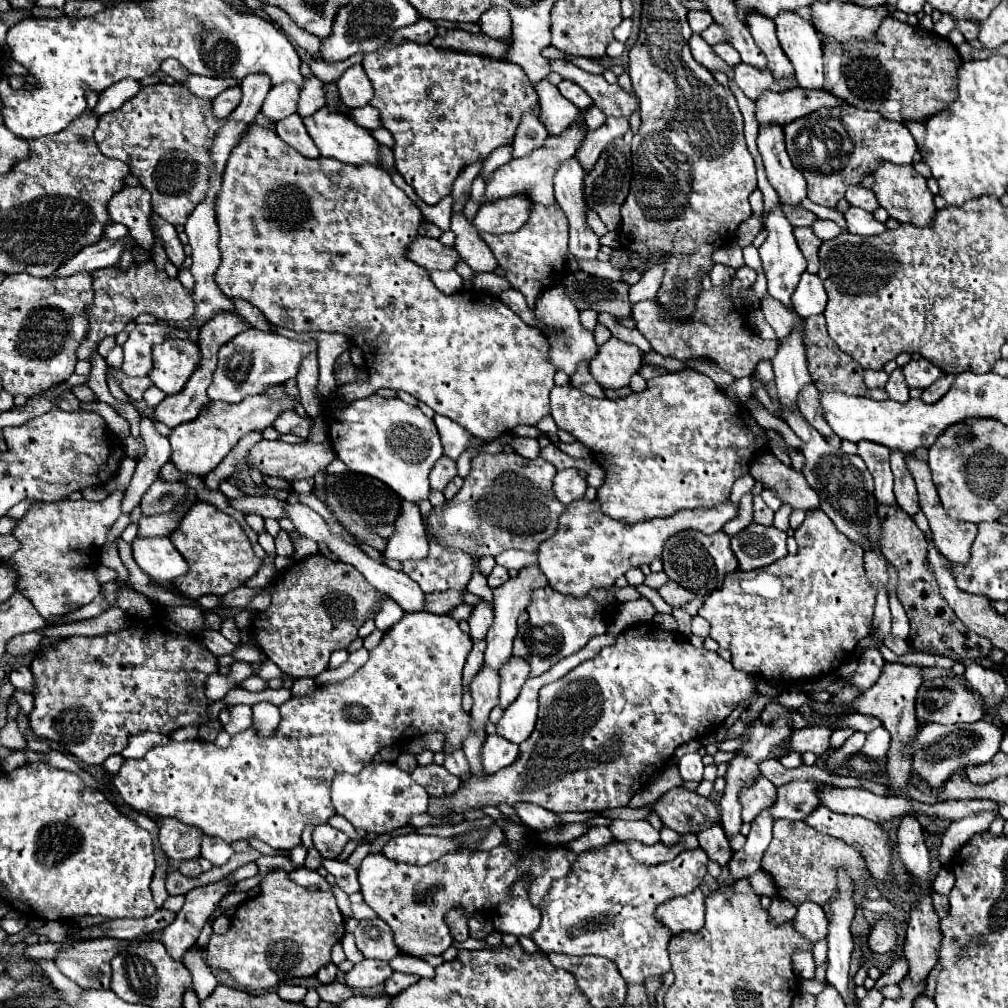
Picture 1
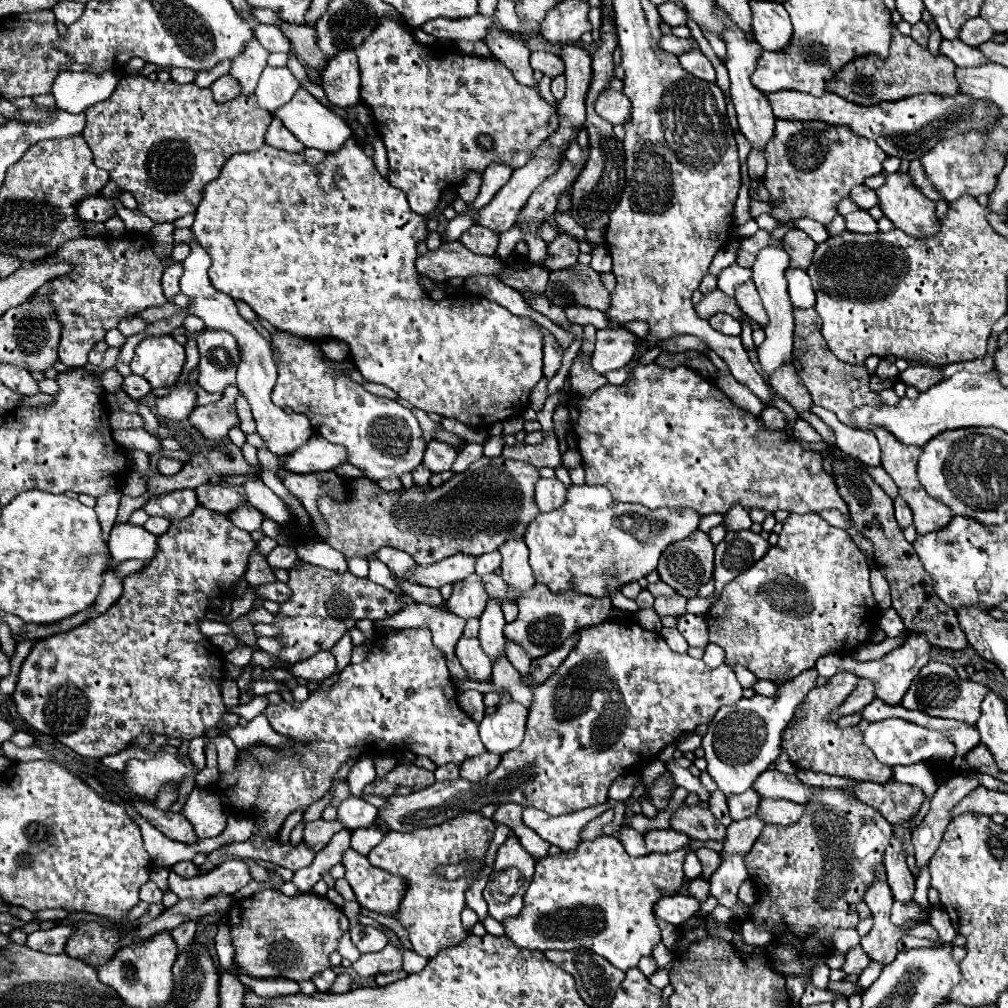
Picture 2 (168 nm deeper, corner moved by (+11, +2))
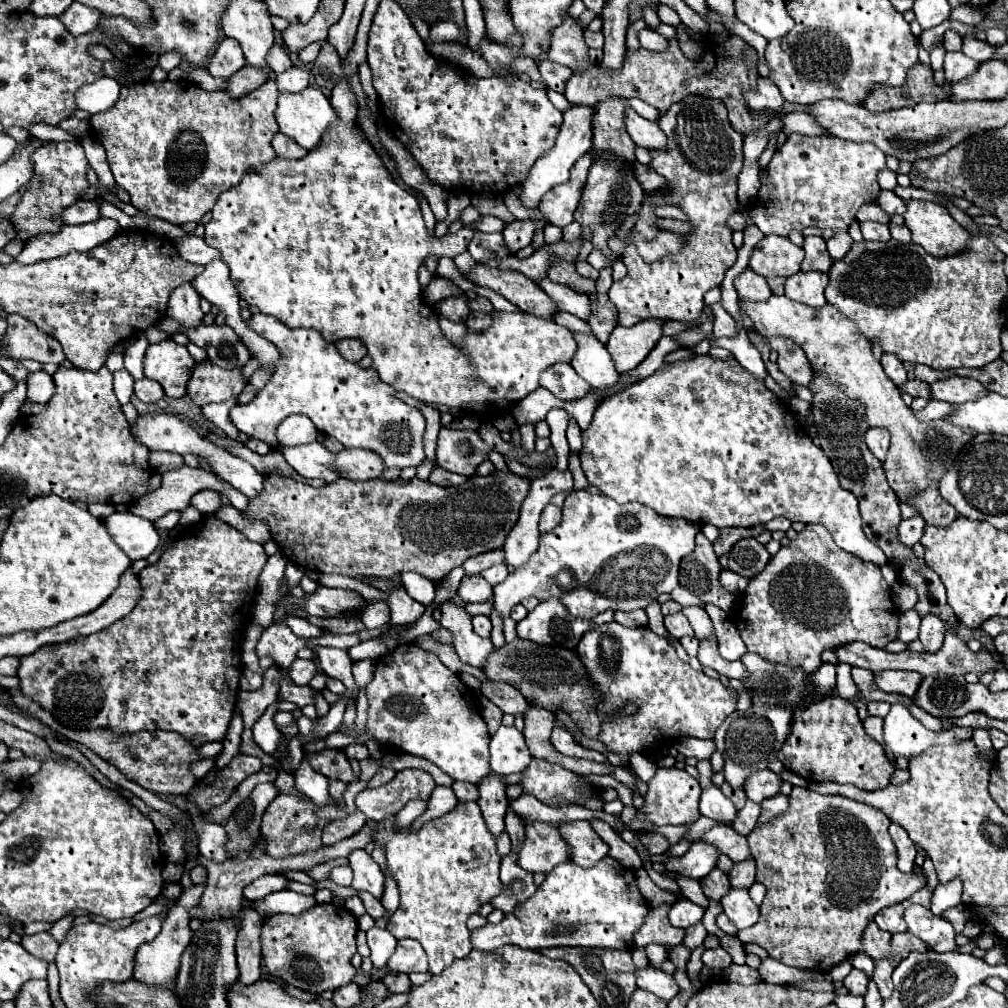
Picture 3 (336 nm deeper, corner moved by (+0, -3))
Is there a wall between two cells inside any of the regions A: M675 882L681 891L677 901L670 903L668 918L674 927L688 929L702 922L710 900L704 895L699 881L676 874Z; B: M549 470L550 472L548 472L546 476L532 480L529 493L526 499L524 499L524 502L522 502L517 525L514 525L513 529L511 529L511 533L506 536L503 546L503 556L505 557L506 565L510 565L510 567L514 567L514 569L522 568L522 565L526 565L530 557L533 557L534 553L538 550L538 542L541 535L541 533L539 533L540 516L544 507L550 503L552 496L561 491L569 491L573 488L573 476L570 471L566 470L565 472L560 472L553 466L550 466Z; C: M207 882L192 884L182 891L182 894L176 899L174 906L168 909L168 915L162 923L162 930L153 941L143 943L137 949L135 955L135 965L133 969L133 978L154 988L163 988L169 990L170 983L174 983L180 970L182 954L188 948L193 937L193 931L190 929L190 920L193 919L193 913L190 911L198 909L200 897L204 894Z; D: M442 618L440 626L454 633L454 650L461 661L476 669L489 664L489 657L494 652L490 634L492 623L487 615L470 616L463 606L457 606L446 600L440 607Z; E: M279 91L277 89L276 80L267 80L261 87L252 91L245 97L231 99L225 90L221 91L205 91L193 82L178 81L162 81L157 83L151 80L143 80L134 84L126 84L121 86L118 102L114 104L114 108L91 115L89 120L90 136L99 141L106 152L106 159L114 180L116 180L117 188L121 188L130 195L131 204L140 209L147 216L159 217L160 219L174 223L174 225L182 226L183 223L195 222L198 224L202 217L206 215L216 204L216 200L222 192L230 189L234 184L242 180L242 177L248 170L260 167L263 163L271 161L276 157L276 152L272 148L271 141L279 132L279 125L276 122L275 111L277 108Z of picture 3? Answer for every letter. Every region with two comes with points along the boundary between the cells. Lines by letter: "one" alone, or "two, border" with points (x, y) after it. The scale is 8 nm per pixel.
A: two, border (680, 896), (689, 898), (704, 910)
B: one
C: one
D: two, border (472, 616), (470, 623), (473, 629), (481, 636), (488, 638)
E: one

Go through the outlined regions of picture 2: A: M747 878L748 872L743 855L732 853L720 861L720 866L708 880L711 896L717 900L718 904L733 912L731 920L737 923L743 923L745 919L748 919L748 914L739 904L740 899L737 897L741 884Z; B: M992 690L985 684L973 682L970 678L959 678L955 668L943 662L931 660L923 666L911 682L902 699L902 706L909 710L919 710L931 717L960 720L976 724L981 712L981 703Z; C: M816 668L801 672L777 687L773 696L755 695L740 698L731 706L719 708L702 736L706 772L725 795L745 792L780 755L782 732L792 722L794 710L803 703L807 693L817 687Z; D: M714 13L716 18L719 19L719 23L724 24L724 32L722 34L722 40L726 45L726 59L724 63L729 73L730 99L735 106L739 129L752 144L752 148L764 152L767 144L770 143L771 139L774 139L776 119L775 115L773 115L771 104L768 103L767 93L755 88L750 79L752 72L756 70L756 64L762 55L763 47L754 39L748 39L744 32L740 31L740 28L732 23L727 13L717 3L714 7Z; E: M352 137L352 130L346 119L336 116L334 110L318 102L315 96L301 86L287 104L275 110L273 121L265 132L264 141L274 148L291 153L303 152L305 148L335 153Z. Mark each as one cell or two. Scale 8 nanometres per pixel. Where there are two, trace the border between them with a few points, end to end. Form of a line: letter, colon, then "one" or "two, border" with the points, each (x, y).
A: one
B: one
C: one
D: one
E: two, border (274, 117), (290, 131), (305, 147)

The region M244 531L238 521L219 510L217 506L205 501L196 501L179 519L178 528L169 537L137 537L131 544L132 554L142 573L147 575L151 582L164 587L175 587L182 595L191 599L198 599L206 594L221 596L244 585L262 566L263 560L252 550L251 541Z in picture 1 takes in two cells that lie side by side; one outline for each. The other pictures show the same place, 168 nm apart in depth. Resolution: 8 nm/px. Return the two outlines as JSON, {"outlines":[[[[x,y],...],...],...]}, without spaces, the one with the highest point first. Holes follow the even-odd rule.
{"outlines":[[[[196,501],[179,519],[179,525],[169,535],[176,542],[178,553],[189,562],[190,569],[175,582],[175,587],[185,597],[198,599],[207,595],[223,595],[244,585],[257,574],[263,560],[252,550],[245,530],[232,516],[205,501]]],[[[137,537],[131,544],[134,561],[151,582],[172,588],[189,572],[190,565],[178,553],[170,537]]]]}

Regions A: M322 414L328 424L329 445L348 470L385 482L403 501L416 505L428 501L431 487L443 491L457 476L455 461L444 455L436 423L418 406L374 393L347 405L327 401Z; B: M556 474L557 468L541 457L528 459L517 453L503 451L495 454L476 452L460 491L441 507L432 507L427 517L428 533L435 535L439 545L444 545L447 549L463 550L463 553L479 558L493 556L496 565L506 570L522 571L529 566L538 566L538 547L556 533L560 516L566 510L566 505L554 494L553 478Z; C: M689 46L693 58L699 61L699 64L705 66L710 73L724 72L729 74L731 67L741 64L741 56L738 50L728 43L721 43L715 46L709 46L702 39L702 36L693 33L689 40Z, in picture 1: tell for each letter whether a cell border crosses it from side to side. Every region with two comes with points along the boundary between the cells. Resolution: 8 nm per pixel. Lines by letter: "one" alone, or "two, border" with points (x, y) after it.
A: two, border (443, 455), (433, 464), (429, 472), (428, 483), (430, 487)
B: two, border (536, 551), (509, 548), (502, 550), (495, 557)
C: two, border (712, 46), (711, 49), (731, 66)

